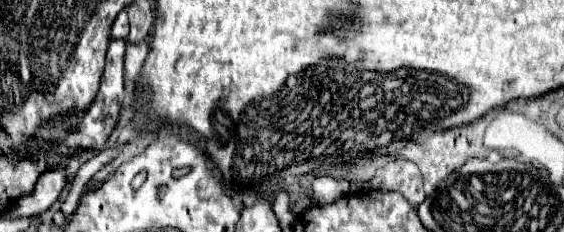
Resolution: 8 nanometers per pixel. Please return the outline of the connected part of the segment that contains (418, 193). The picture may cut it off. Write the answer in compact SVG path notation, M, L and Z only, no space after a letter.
M393 159L385 167L377 169L369 181L369 187L377 191L399 191L415 207L421 203L421 199L425 199L421 171L407 159Z

